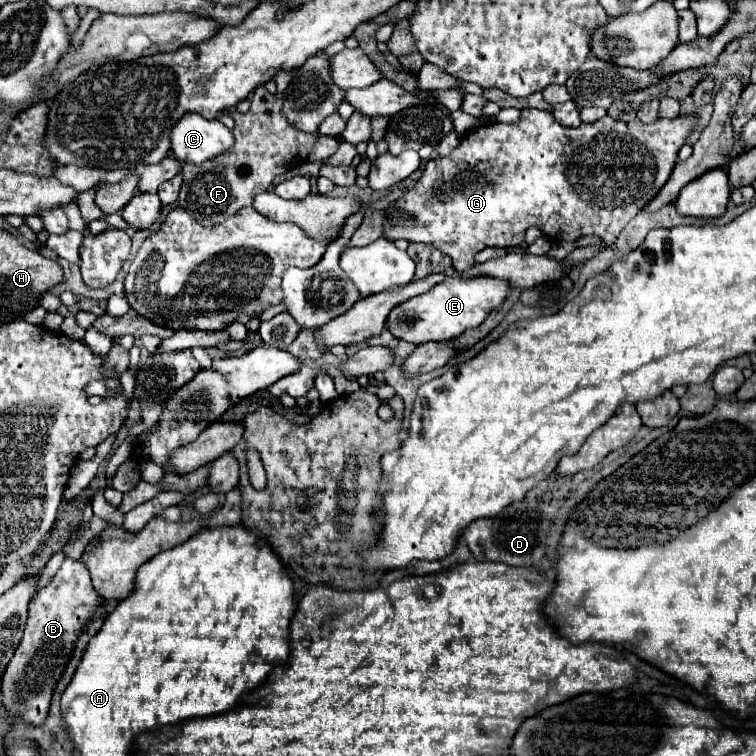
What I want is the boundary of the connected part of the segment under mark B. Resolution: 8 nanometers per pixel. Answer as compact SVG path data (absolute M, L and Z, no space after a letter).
M65 559L51 585L39 591L31 601L25 635L11 657L1 685L1 703L7 707L7 717L23 717L29 725L41 725L47 717L55 683L63 675L67 661L71 659L75 641L99 607L101 597L91 585L87 567L81 561Z

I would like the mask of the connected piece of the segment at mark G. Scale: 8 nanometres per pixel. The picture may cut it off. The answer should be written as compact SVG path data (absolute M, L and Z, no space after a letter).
M523 109L521 111L521 117L519 121L515 123L491 123L491 125L483 125L483 127L477 127L475 131L467 133L461 143L457 145L457 149L447 155L447 157L437 157L437 159L431 159L427 161L425 169L423 169L423 175L421 179L417 181L415 189L411 189L399 203L395 203L397 207L389 207L385 213L387 213L387 225L385 225L385 237L389 237L391 241L395 239L407 239L411 243L429 243L433 245L435 249L439 249L441 253L449 255L453 259L453 267L455 271L463 273L467 269L473 267L475 263L475 253L479 253L481 249L485 247L515 247L515 245L521 245L523 239L525 239L525 231L529 227L537 227L545 237L551 237L555 241L577 241L579 237L587 237L587 235L597 235L603 239L605 245L611 245L621 229L637 215L637 211L641 211L655 195L657 191L667 183L671 171L673 171L673 165L677 161L677 151L685 145L687 137L691 135L691 131L695 129L695 125L699 123L699 115L697 113L689 113L689 115L679 115L675 119L657 119L653 123L643 123L639 119L633 119L629 123L623 123L623 121L617 121L617 119L611 119L609 115L605 115L601 121L595 121L593 125L579 125L577 129L569 129L569 127L563 127L559 125L551 113L547 111L539 111L539 109Z

